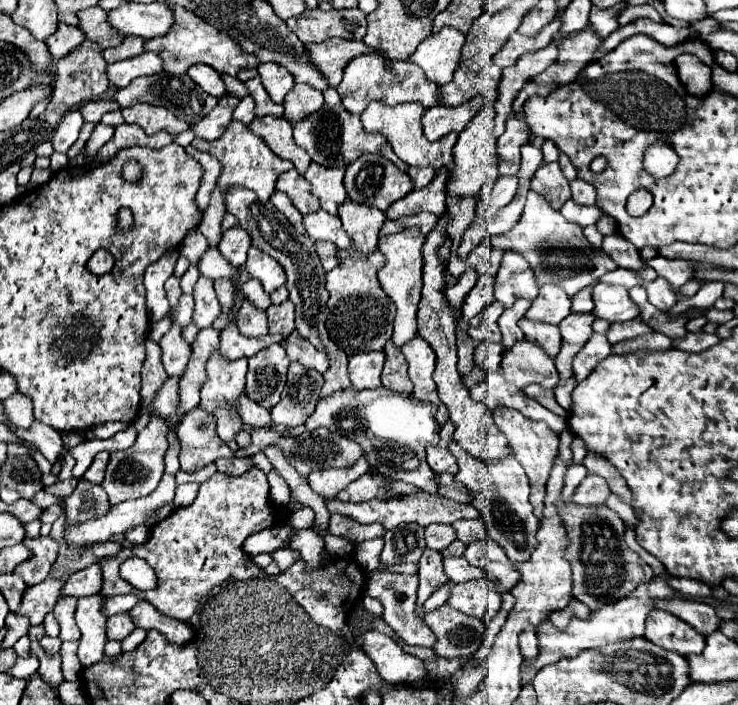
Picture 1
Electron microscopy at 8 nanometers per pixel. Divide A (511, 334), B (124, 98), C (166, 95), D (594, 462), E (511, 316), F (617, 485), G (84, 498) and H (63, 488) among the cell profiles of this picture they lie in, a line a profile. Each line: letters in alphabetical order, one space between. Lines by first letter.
A E
B C
D F
G
H

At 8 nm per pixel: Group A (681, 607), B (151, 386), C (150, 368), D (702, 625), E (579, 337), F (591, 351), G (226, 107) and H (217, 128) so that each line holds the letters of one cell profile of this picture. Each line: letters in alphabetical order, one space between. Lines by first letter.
A D
B C
E
F
G H

